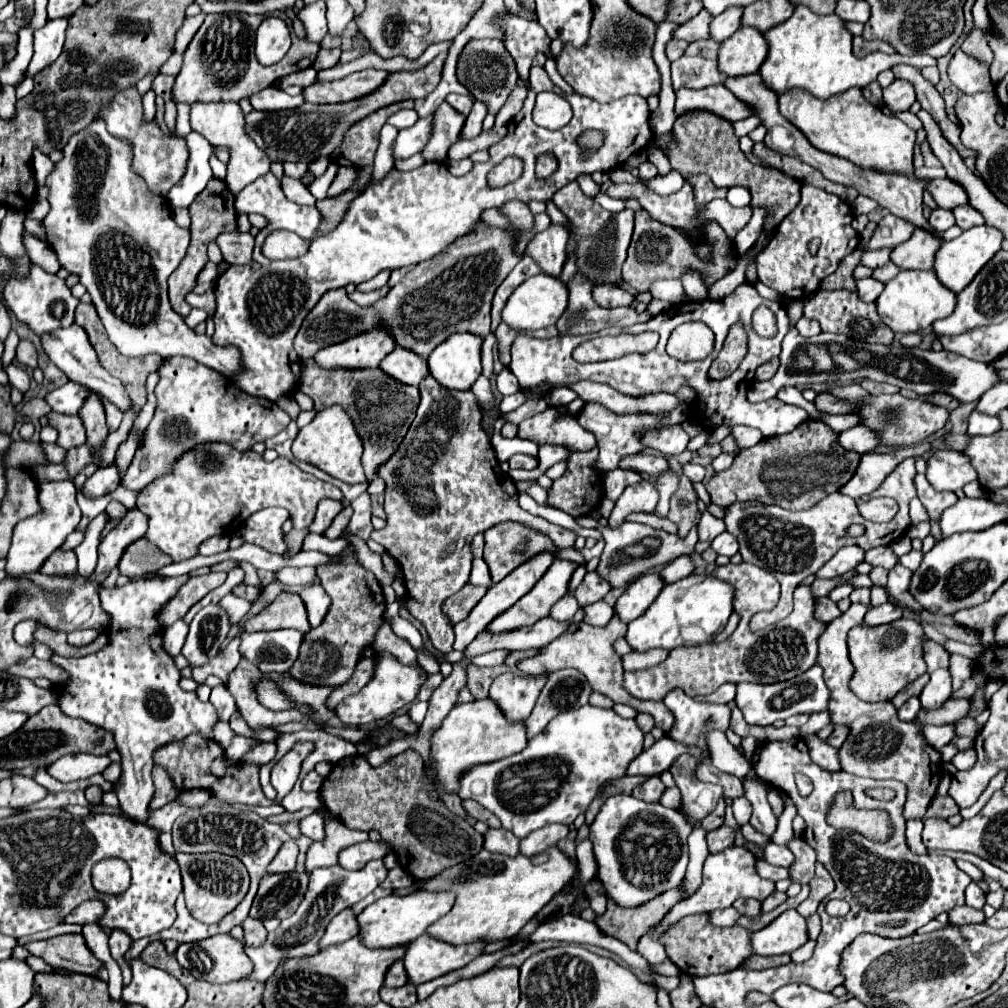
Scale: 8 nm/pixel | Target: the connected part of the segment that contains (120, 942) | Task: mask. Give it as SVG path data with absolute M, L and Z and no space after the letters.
M113 930L111 936L109 936L109 950L111 950L111 956L115 958L115 962L119 964L121 968L121 974L123 974L123 986L127 986L131 982L131 968L127 964L127 960L123 958L127 948L131 946L131 938L121 932L121 930Z

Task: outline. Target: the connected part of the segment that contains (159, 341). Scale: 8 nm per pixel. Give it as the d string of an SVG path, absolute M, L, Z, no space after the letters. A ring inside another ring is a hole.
M103 120L91 122L87 128L79 130L71 136L71 140L63 148L63 158L55 162L53 172L47 176L45 186L49 188L49 204L51 210L43 220L47 232L47 244L55 250L61 266L79 276L79 282L91 294L93 306L109 334L109 340L117 346L117 350L127 358L139 358L147 354L159 354L163 358L185 356L193 358L223 376L233 376L241 368L241 354L237 348L227 346L219 348L205 334L197 334L187 328L185 320L171 308L167 298L167 278L183 260L189 246L189 230L177 226L171 218L169 204L165 198L149 192L143 178L131 170L131 144L127 140L113 138ZM89 184L97 188L95 196L81 206L79 192Z

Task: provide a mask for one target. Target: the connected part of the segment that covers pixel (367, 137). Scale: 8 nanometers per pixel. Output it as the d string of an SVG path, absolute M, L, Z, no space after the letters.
M409 99L391 104L387 108L381 108L379 112L373 112L371 116L355 122L343 134L343 144L331 154L331 160L339 166L353 166L355 170L363 168L367 164L373 164L373 156L375 156L375 150L379 146L379 130L383 128L387 118L395 110L405 108L414 108L414 100Z

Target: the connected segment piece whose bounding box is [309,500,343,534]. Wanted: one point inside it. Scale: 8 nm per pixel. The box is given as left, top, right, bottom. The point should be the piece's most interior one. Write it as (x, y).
(327, 510)

